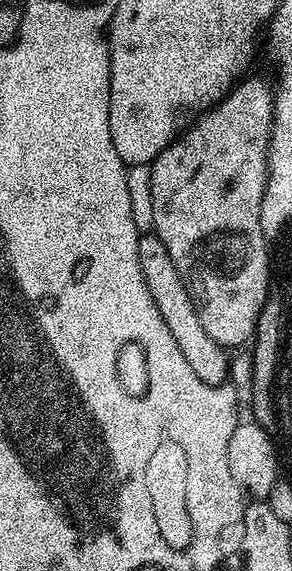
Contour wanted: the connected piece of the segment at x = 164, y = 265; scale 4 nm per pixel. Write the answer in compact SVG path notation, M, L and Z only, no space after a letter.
M143 233L138 239L138 251L140 252L140 272L144 276L144 284L148 284L148 292L152 292L152 300L156 308L160 308L160 316L164 316L164 324L168 324L168 332L172 332L172 340L180 344L180 352L184 352L184 360L188 360L188 365L192 367L192 372L204 380L204 384L209 386L225 386L230 374L230 362L226 359L227 351L208 332L204 332L204 324L200 324L200 316L196 316L196 308L176 264L172 264L172 256L168 256L168 248L164 240L160 240L157 234Z

